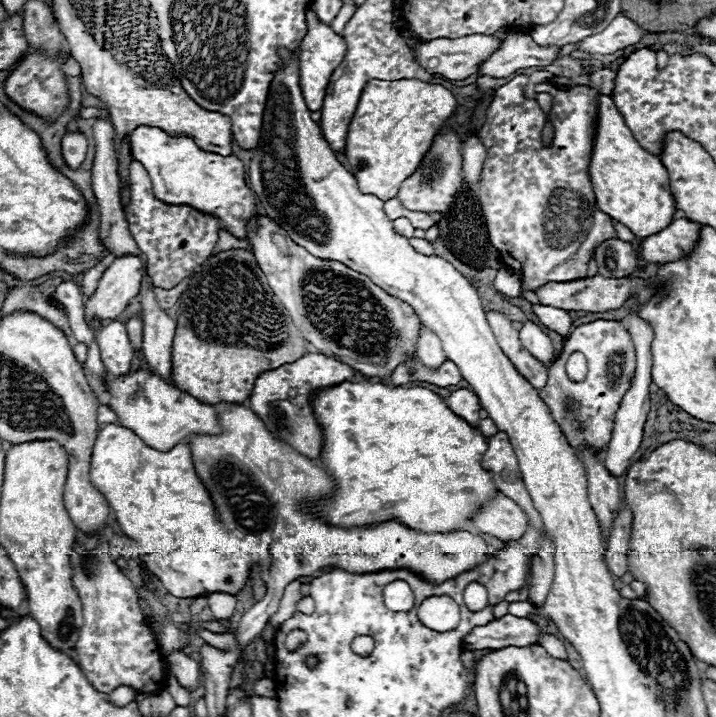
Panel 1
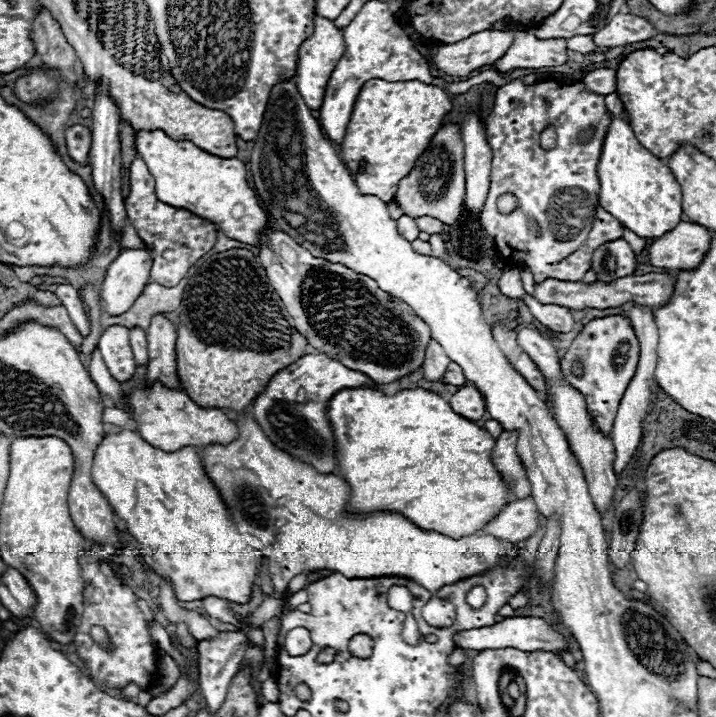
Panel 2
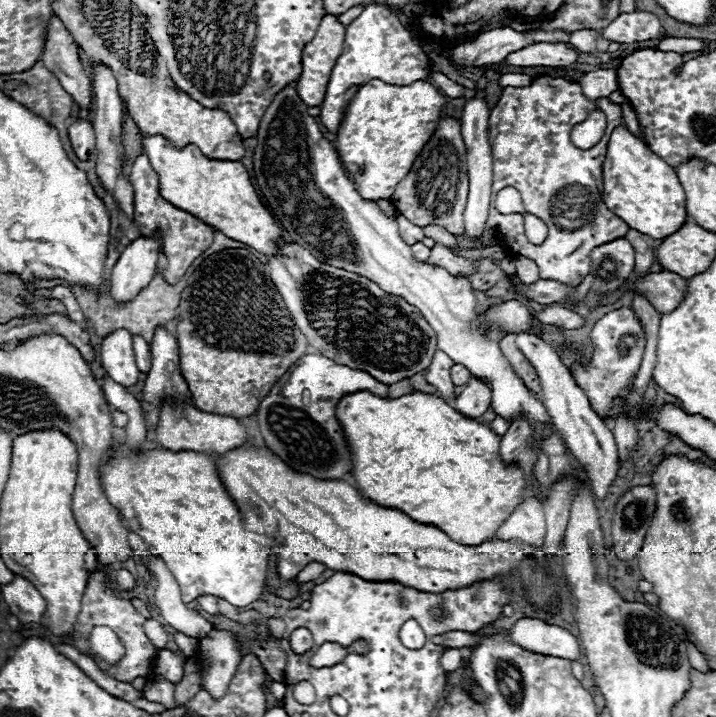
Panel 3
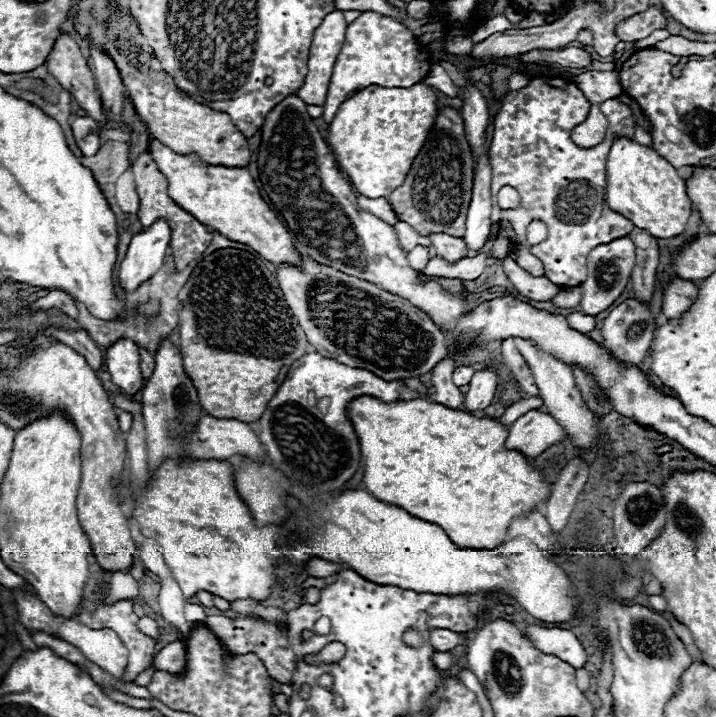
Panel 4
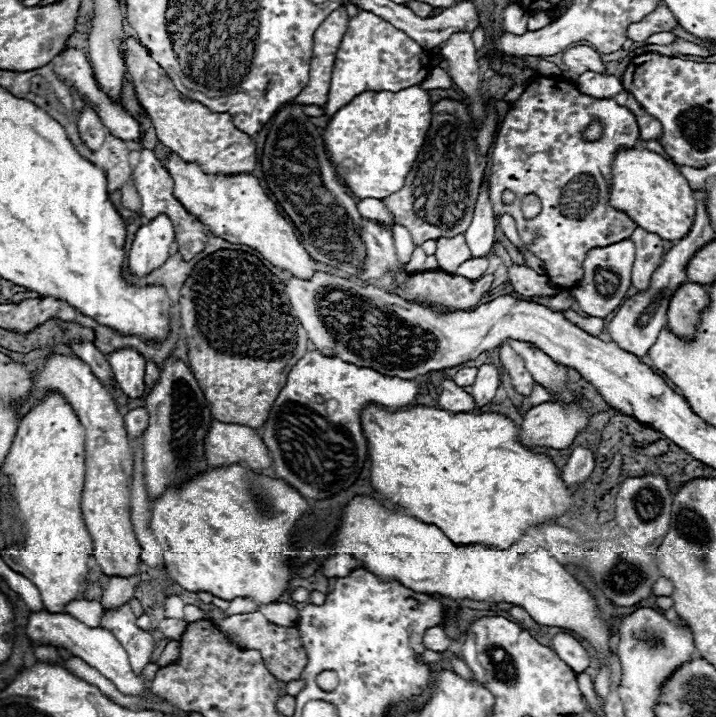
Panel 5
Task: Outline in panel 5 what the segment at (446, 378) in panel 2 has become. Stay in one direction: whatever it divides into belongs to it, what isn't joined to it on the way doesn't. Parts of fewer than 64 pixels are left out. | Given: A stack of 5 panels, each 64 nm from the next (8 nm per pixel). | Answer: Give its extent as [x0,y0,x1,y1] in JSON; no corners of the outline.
[454,368,476,386]

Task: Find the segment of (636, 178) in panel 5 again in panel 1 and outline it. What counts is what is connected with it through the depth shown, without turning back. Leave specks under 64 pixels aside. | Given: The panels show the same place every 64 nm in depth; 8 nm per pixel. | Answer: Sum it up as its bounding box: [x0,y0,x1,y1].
[588,94,676,238]

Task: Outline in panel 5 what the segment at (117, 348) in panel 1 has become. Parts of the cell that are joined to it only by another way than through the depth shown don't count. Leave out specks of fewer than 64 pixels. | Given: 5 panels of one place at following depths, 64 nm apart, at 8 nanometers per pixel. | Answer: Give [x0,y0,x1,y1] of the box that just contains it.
[106,348,146,398]

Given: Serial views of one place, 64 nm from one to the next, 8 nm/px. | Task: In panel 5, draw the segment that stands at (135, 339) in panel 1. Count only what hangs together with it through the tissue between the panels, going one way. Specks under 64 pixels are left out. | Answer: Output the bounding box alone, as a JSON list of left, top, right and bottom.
[144,360,158,388]

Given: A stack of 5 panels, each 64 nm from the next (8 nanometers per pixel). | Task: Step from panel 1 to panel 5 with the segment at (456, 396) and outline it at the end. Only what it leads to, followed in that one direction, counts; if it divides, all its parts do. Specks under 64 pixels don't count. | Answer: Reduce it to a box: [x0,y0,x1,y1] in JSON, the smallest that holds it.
[472,364,500,408]

